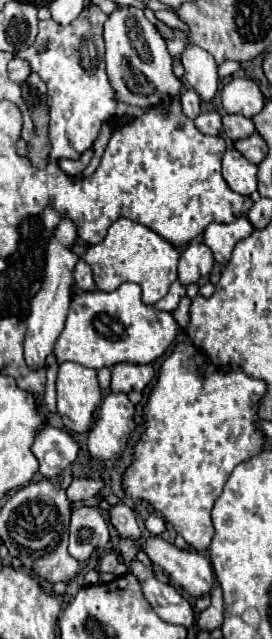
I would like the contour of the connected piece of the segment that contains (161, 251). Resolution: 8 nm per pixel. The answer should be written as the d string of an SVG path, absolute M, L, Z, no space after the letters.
M119 218L111 224L101 244L87 248L83 260L91 266L93 280L99 290L111 292L113 288L119 288L123 282L135 282L143 290L143 304L153 306L167 294L171 282L177 280L179 252L171 242L167 242L151 228L137 224L129 218Z

